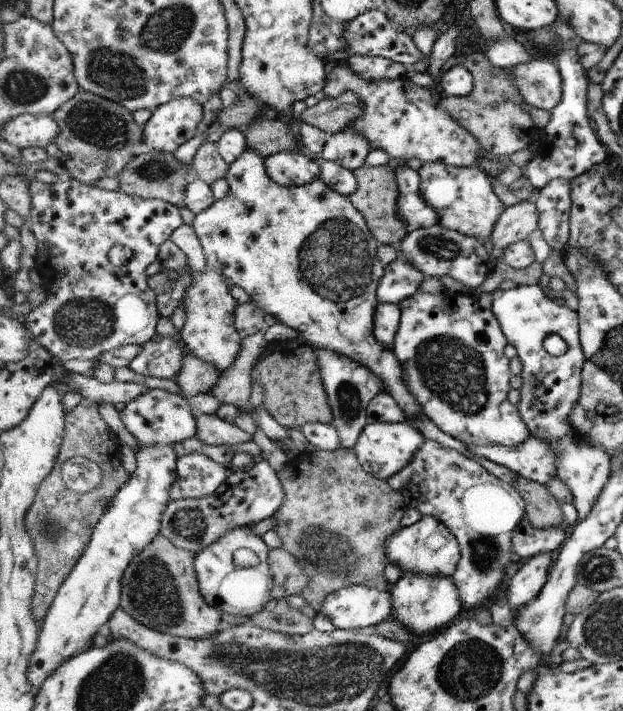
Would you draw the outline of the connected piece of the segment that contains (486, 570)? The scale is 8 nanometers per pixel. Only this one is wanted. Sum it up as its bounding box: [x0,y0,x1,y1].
[386,439,526,610]

